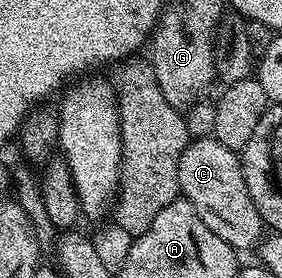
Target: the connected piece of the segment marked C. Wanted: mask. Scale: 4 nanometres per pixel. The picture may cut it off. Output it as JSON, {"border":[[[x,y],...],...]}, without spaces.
{"border":[[[213,135],[191,139],[182,151],[178,191],[181,199],[192,202],[192,210],[204,218],[204,226],[235,250],[250,248],[263,239],[262,215],[256,210],[256,202],[252,202],[252,194],[248,194],[239,153],[215,140]]]}

